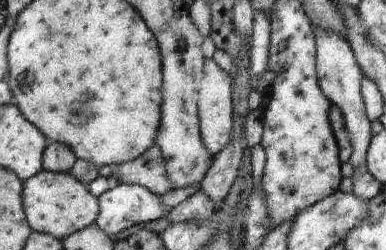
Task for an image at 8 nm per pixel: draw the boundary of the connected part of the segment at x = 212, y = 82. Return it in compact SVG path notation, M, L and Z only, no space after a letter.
M212 58L205 59L205 77L199 89L199 125L201 125L201 139L212 155L219 153L231 142L234 131L234 84L233 76L222 66L217 65Z

